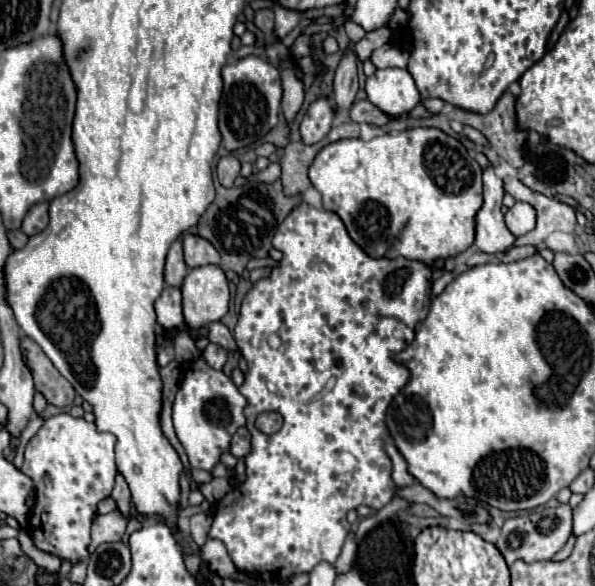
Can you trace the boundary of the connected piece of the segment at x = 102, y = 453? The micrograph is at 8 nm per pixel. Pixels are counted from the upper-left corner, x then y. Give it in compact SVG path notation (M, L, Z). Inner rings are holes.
M59 413L55 417L49 417L35 437L25 447L25 461L21 471L29 475L35 483L35 505L29 519L29 531L35 539L35 545L47 553L53 553L61 557L63 561L79 561L89 559L89 533L91 523L97 515L97 505L111 495L113 483L115 483L115 437L111 433L97 431L95 423L87 423L83 417L71 417L69 413Z

